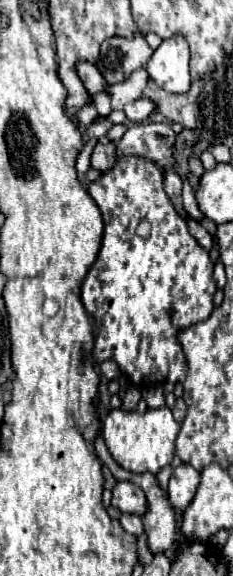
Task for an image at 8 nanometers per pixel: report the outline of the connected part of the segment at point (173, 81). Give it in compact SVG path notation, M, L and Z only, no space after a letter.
M175 34L169 40L163 40L161 46L153 52L147 64L149 78L167 92L183 94L189 90L189 44L183 36Z

